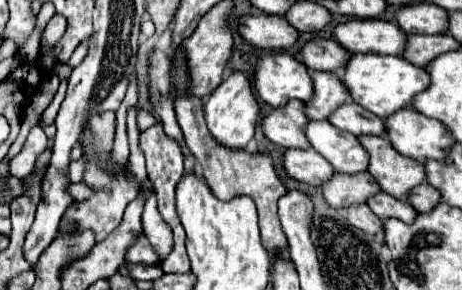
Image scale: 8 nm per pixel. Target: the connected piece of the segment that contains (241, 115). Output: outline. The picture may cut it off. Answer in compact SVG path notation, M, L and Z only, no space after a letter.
M233 71L209 97L205 103L205 119L209 125L211 135L227 147L235 147L241 149L249 143L249 139L255 133L255 125L259 121L259 101L253 95L253 85L247 73L243 71Z

